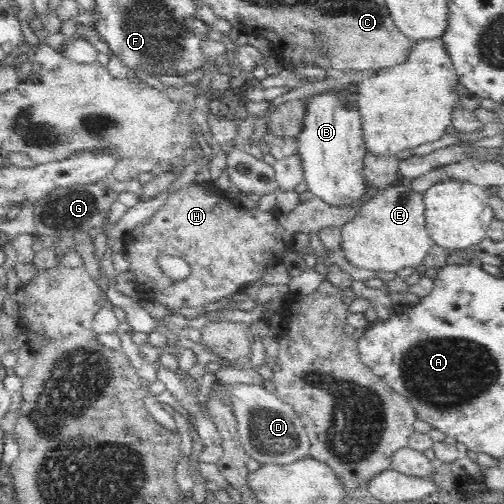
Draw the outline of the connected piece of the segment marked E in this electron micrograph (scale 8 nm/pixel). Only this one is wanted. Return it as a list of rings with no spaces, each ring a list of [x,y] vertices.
[[[401,181],[391,187],[374,190],[374,194],[360,206],[358,214],[340,228],[345,259],[354,267],[377,272],[397,273],[404,268],[416,268],[423,264],[424,258],[433,246],[433,241],[427,231],[425,210],[424,193],[410,188]]]

